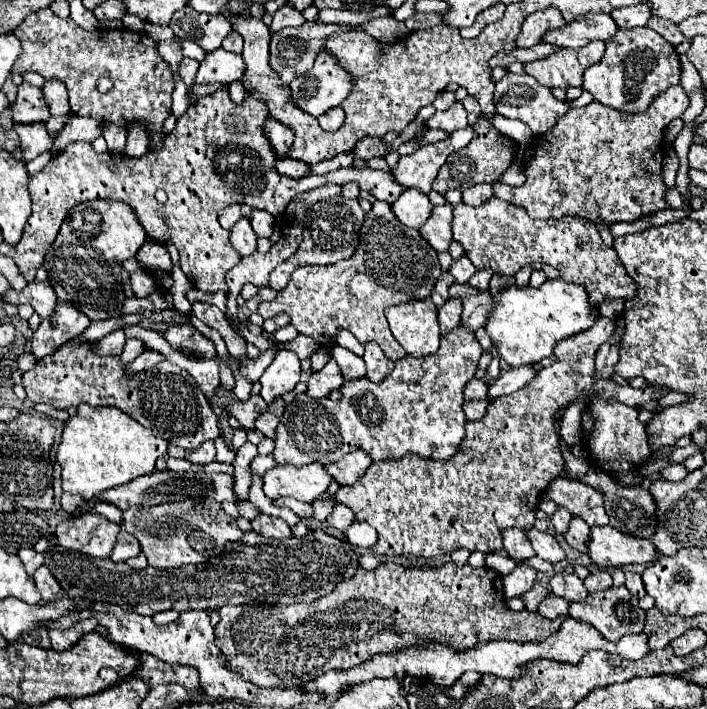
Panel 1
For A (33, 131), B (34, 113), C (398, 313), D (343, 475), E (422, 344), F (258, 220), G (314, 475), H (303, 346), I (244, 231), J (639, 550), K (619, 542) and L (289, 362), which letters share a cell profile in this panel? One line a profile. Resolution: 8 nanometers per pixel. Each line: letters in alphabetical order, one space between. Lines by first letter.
A
B
C E
D
F
G
H
I
J K
L

